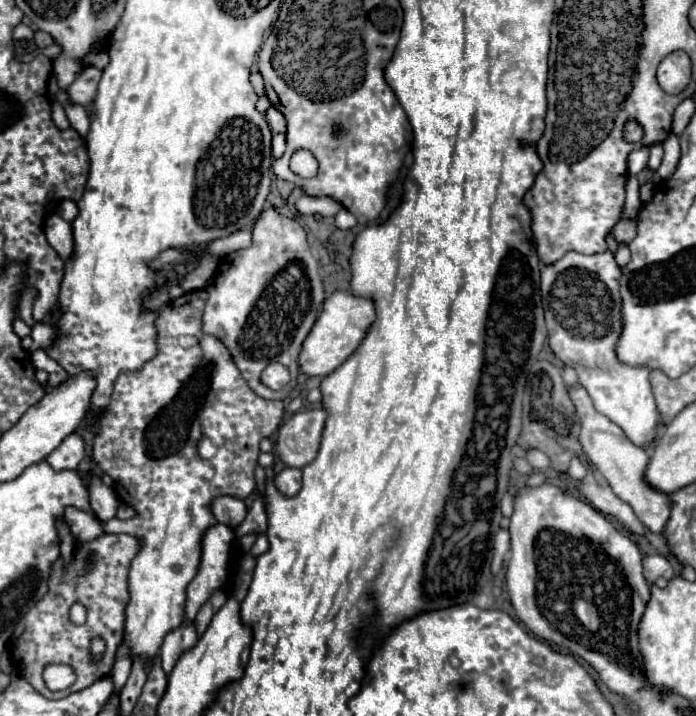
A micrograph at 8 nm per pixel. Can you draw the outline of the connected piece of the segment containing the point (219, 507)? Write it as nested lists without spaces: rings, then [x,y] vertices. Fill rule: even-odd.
[[[233,496],[215,498],[211,504],[211,510],[213,510],[213,516],[217,518],[217,522],[227,524],[231,530],[239,528],[241,522],[245,520],[245,514],[247,514],[245,504]],[[225,510],[227,510],[227,516],[225,516]]]

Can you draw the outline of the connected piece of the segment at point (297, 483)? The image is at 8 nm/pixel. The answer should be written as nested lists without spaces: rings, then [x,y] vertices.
[[[283,468],[275,476],[275,486],[285,496],[295,496],[301,490],[301,470],[299,468]]]

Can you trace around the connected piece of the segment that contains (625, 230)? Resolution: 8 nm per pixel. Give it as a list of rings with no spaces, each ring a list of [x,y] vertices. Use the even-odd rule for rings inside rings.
[[[637,216],[629,220],[619,220],[615,224],[615,238],[619,244],[629,244],[637,234]]]

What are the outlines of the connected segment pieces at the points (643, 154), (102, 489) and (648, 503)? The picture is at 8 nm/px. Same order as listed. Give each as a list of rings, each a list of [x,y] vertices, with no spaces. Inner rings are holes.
[[[641,146],[639,150],[633,150],[629,154],[629,174],[639,174],[647,166],[647,158],[649,158],[649,148]]]
[[[93,478],[89,486],[89,498],[91,498],[91,510],[101,522],[107,522],[115,516],[119,500],[111,488],[107,488],[99,478]]]
[[[577,384],[573,388],[569,388],[569,396],[577,408],[577,416],[581,422],[581,434],[579,434],[579,442],[585,450],[585,454],[589,456],[589,460],[595,464],[595,468],[609,480],[613,492],[627,502],[633,512],[637,514],[637,518],[641,520],[641,524],[655,532],[655,534],[663,534],[665,532],[665,524],[669,520],[669,510],[671,510],[671,502],[667,494],[661,494],[657,490],[653,490],[645,480],[645,468],[649,464],[649,454],[643,452],[641,448],[633,446],[633,442],[629,442],[629,438],[625,438],[623,430],[613,424],[609,418],[605,418],[603,414],[599,414],[587,394],[587,390]]]

